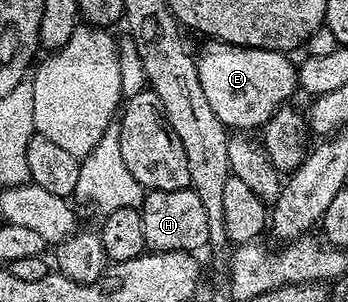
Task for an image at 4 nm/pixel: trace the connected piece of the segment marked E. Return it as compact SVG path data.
M208 40L205 41L205 46L201 48L200 54L195 55L196 60L196 72L198 74L198 80L202 86L202 92L206 94L206 104L210 104L210 108L214 108L214 116L218 116L218 120L222 120L222 124L225 128L233 128L232 126L237 126L236 130L240 132L248 132L246 130L252 129L254 126L256 128L263 127L264 123L276 113L277 110L281 109L285 105L284 102L292 93L297 93L298 83L296 81L296 71L298 69L297 63L291 62L289 55L282 50L263 50L262 48L254 48L253 46L235 46L229 42L221 42L219 40Z

